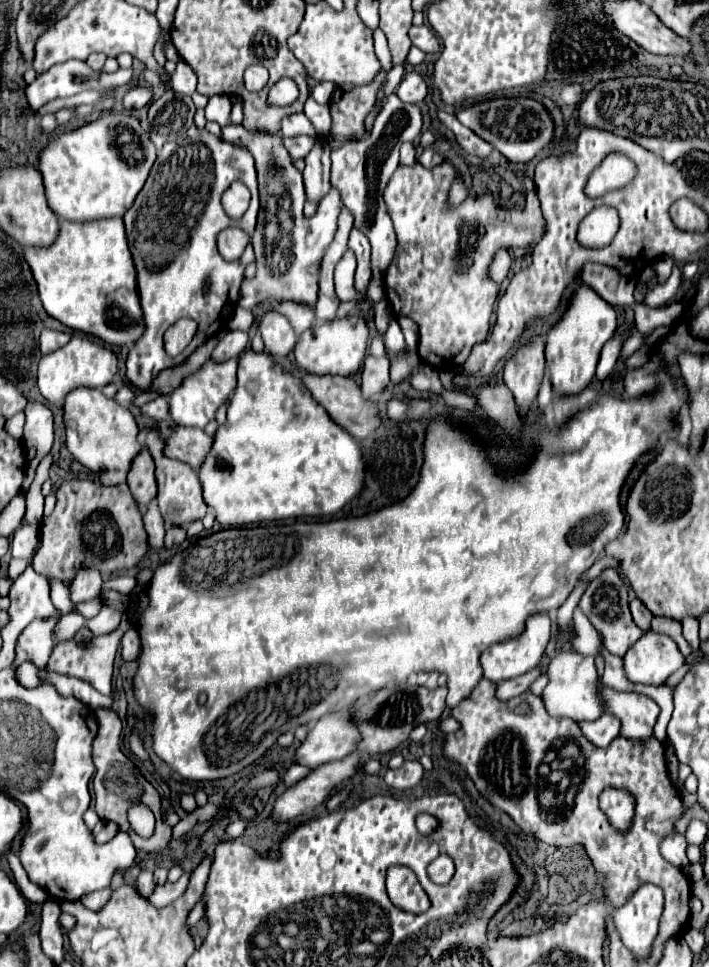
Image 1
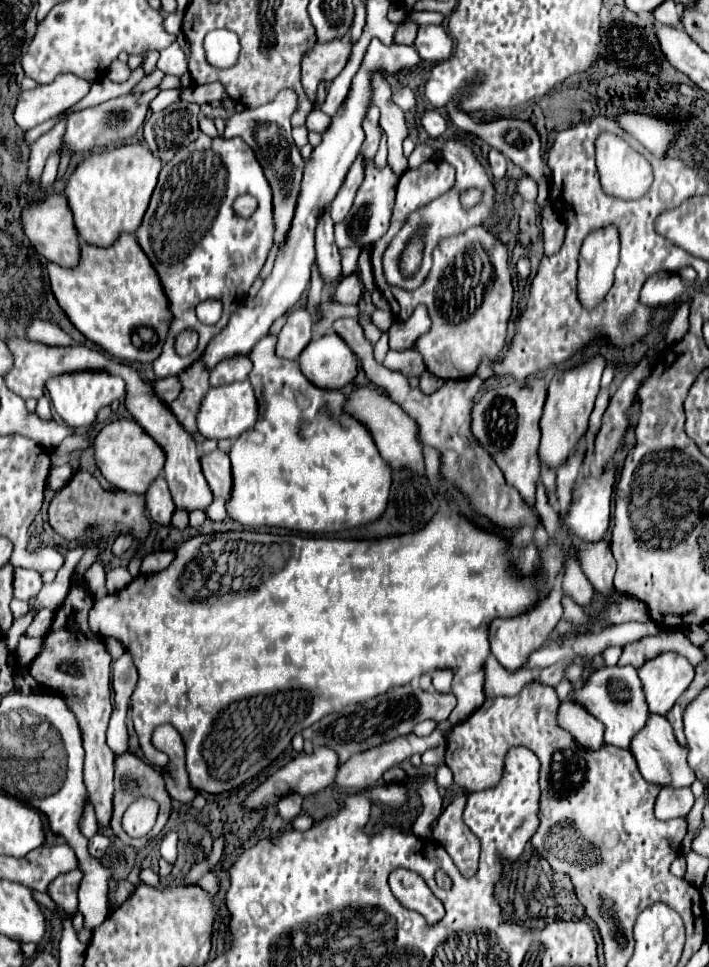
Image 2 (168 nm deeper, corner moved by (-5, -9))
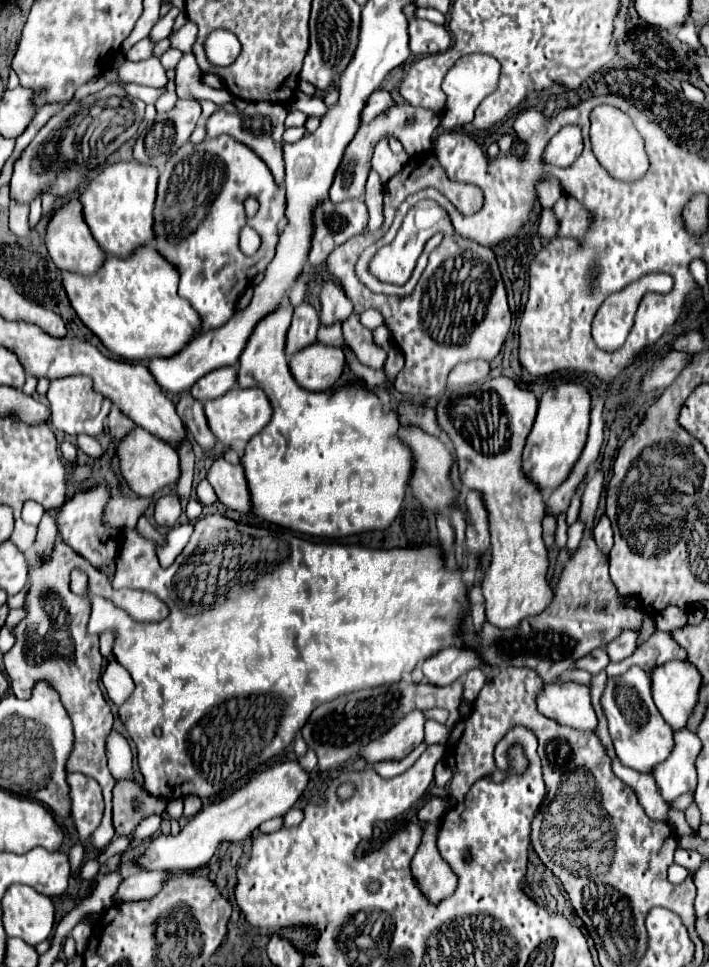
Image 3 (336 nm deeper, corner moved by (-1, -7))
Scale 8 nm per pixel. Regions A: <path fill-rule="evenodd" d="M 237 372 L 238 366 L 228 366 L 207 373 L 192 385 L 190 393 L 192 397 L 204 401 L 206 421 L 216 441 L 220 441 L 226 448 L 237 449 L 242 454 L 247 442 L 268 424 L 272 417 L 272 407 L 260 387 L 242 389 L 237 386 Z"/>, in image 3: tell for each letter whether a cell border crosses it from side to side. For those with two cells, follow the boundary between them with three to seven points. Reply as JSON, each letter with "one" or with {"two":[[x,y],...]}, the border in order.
{"A":{"two":[[236,386],[230,388],[221,396],[209,398],[204,402]]}}

